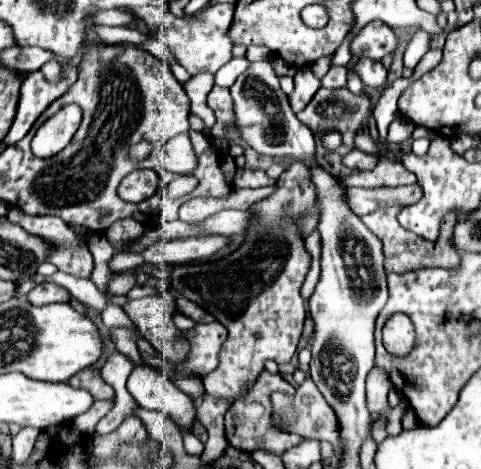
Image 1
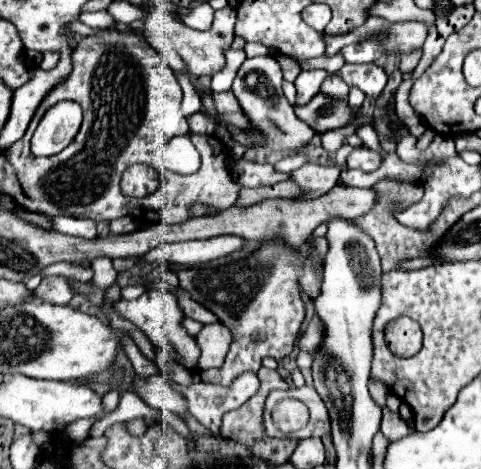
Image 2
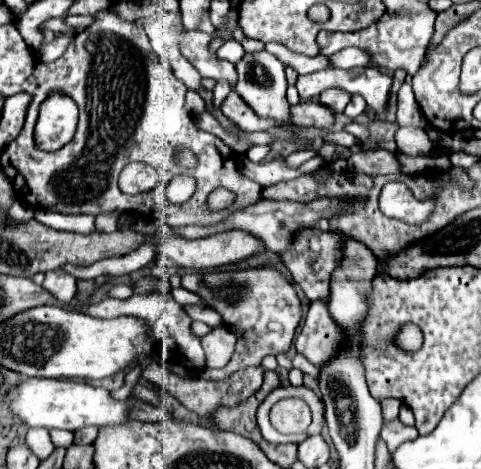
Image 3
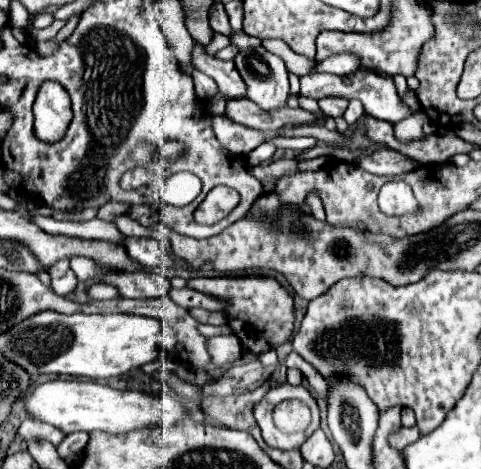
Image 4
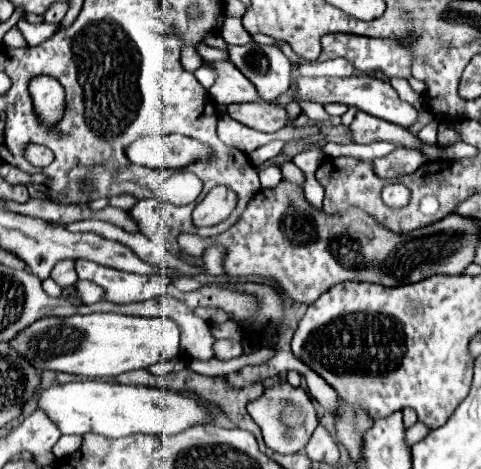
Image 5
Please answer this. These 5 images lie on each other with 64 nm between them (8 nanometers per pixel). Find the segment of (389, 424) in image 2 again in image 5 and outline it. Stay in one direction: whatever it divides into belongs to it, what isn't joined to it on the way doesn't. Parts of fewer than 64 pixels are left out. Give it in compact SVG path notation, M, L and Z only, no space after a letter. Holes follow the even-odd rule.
M416 422L414 426L410 426L410 428L406 430L406 444L412 446L412 444L420 442L422 438L426 438L426 434L428 434L428 428L426 428L422 422Z

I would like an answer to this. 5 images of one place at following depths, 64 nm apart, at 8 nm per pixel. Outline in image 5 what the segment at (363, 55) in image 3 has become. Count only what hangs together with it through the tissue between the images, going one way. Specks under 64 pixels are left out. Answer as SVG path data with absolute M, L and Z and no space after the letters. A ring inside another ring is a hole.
M326 60L326 62L308 62L298 68L300 76L352 76L354 68L348 60Z

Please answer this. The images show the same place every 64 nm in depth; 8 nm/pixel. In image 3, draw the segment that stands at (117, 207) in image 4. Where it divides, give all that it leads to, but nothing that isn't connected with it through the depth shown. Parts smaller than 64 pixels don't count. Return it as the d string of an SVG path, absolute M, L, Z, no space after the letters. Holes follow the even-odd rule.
M121 213L100 214L95 218L95 227L101 233L111 233L118 229L117 220Z

